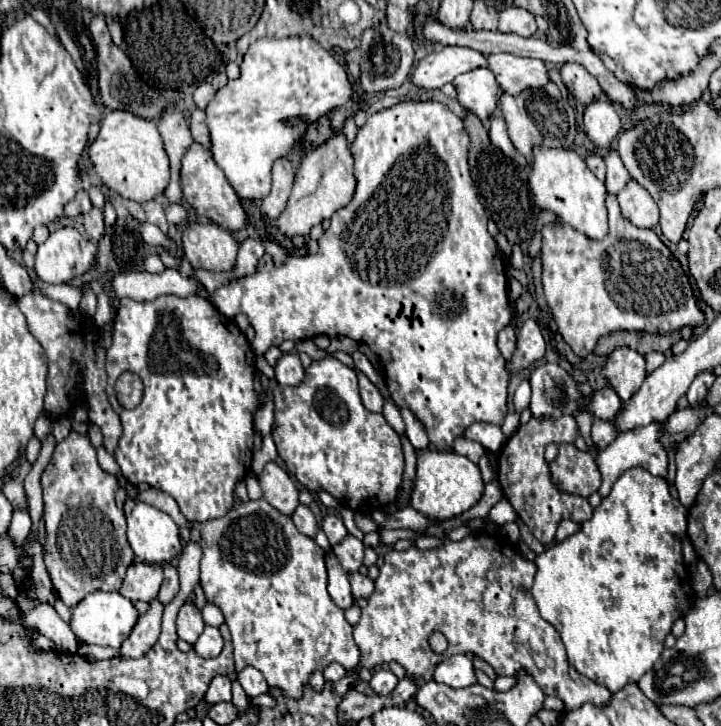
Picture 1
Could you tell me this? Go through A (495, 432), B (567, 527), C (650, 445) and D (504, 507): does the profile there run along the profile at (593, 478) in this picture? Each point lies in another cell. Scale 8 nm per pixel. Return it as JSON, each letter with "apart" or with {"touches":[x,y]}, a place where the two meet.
{"A":"apart","B":"apart","C":{"touches":[599,472]},"D":"apart"}

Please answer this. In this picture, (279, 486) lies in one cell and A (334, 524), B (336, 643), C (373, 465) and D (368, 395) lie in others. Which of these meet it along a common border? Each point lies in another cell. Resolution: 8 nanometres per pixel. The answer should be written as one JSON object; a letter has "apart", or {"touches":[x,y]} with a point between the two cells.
{"A":"apart","B":{"touches":[275,508]},"C":{"touches":[292,476]},"D":"apart"}

